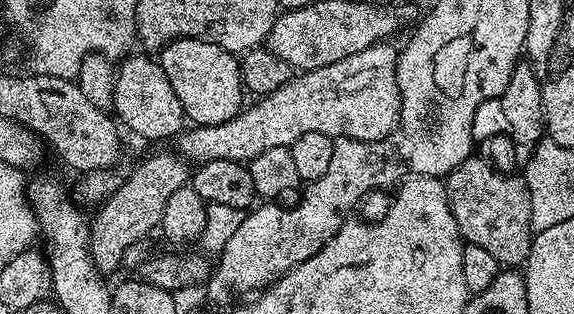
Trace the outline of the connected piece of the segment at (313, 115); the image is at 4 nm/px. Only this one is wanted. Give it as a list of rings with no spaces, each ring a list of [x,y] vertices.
[[[391,42],[374,44],[369,46],[369,50],[361,50],[361,54],[349,54],[349,58],[341,58],[341,62],[300,71],[292,75],[291,81],[281,86],[281,90],[256,99],[252,108],[244,107],[229,122],[188,127],[177,137],[178,155],[192,165],[200,166],[213,159],[248,162],[273,147],[290,148],[293,142],[297,142],[297,138],[301,138],[301,134],[325,134],[332,138],[344,136],[370,141],[385,139],[399,122],[400,95],[395,73],[399,52],[393,45]]]

